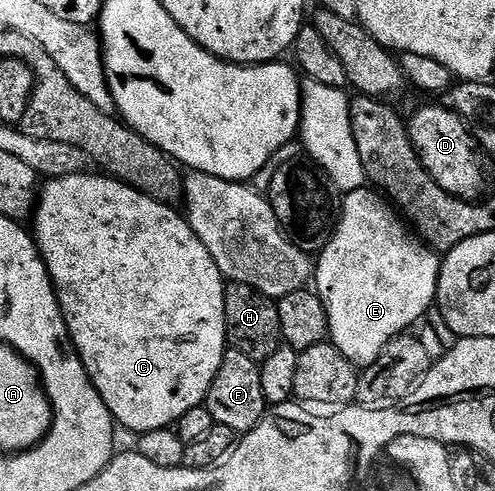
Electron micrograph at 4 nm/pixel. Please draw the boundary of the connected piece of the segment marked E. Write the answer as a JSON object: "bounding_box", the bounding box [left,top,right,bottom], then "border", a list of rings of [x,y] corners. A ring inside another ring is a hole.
{"bounding_box":[315,189,442,366],"border":[[[376,189],[348,191],[341,204],[341,223],[315,262],[315,293],[327,308],[328,341],[339,348],[339,352],[343,352],[354,366],[370,366],[392,338],[413,328],[409,326],[416,327],[435,306],[441,263],[442,259],[414,237],[402,215]]]}

